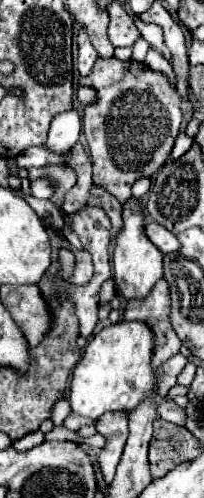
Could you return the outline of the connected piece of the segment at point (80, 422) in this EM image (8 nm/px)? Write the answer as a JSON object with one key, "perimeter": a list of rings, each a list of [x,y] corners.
{"perimeter":[[[69,415],[69,417],[65,419],[65,427],[71,429],[71,431],[77,431],[79,427],[83,427],[83,425],[93,425],[93,423],[95,423],[95,419],[85,419],[85,417],[79,417],[79,415]]]}

